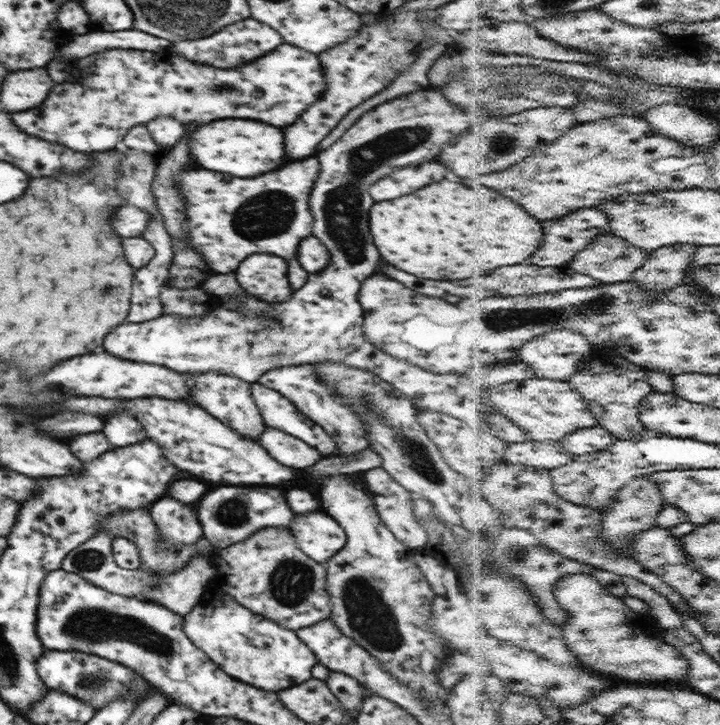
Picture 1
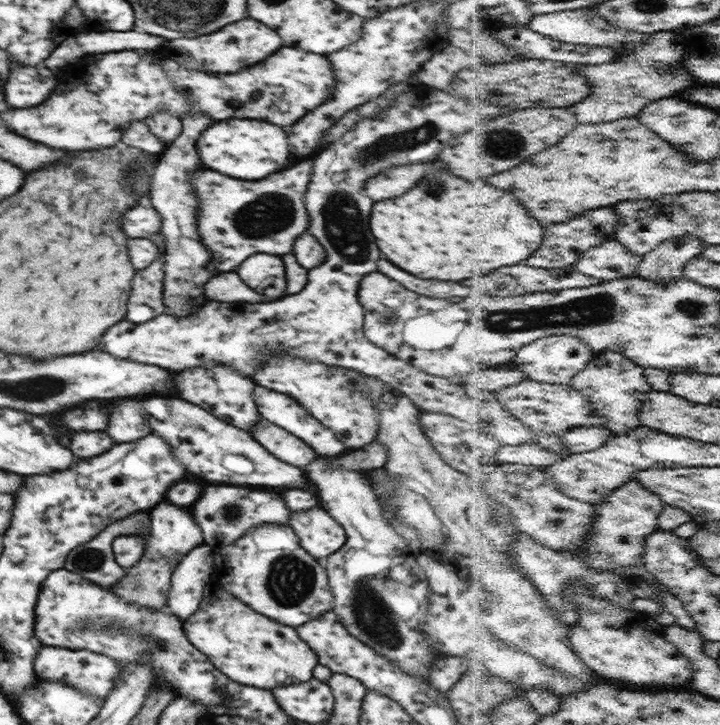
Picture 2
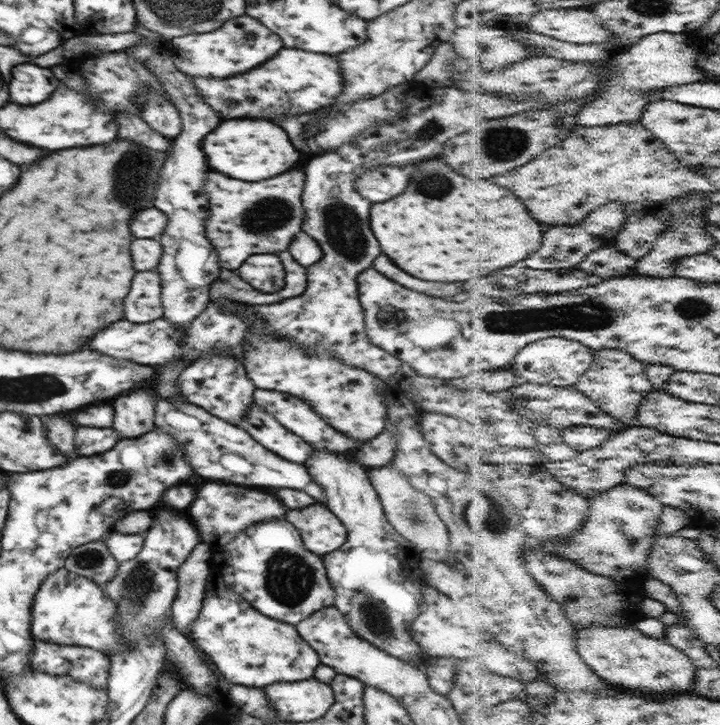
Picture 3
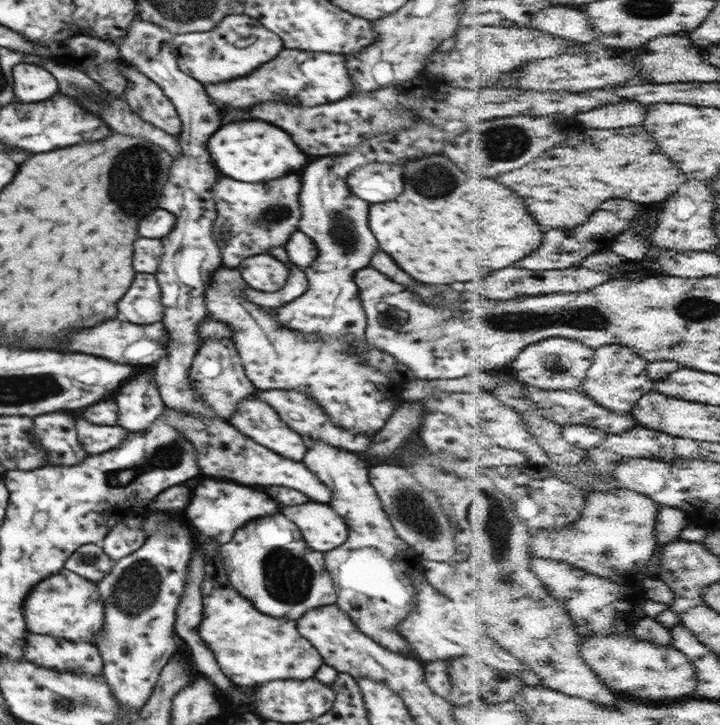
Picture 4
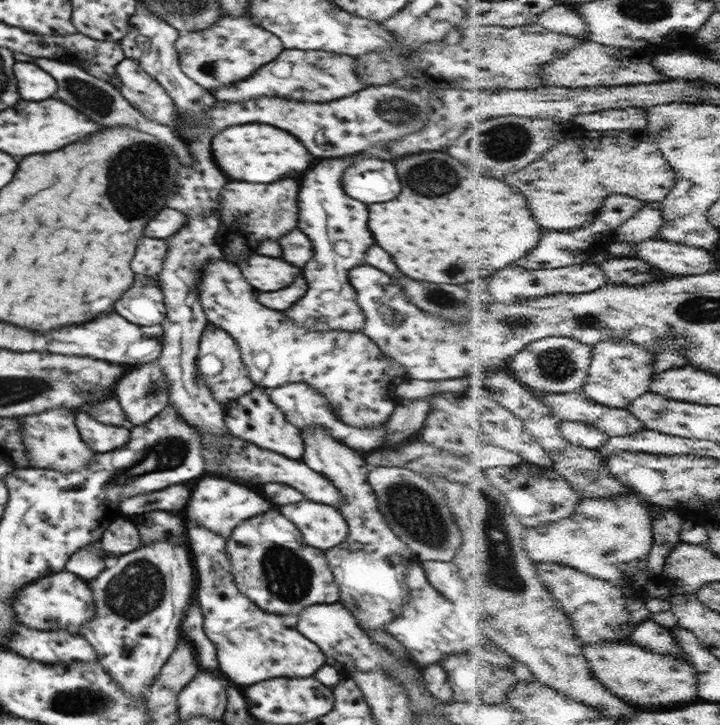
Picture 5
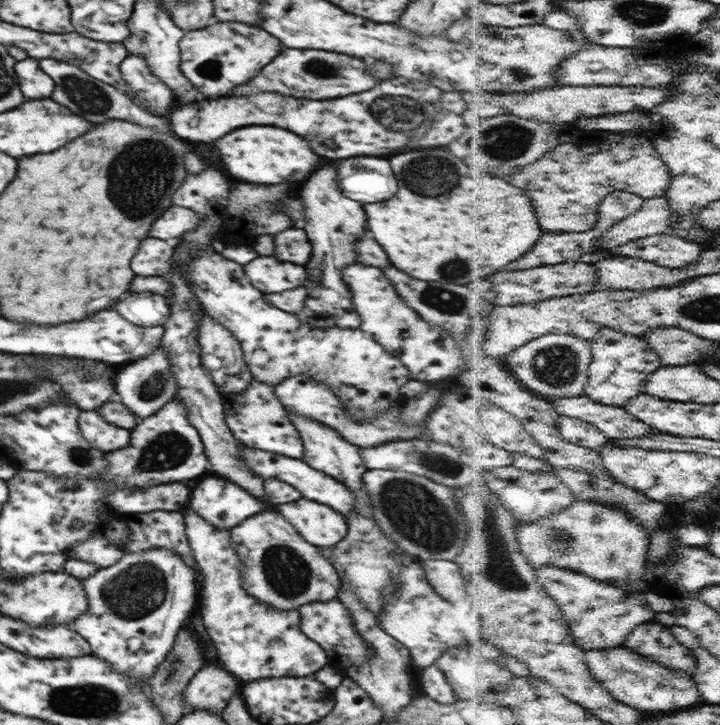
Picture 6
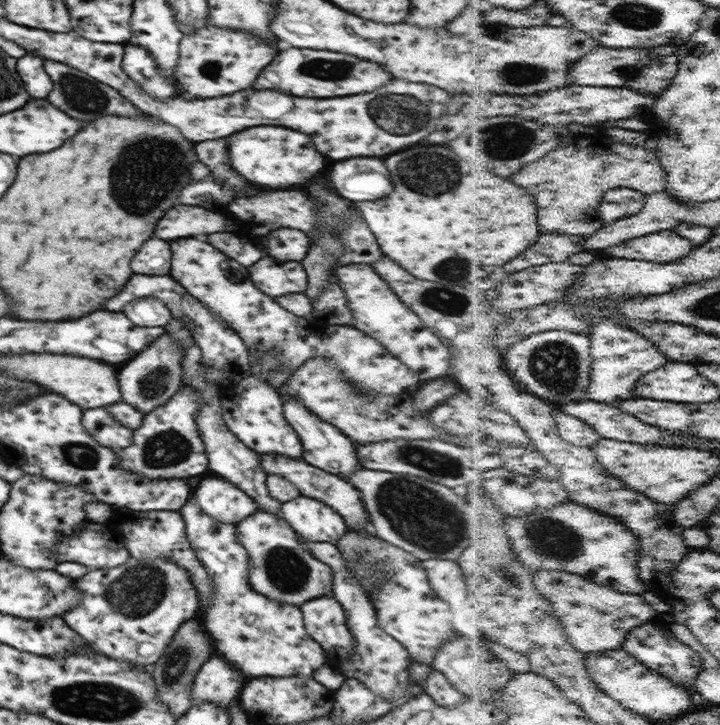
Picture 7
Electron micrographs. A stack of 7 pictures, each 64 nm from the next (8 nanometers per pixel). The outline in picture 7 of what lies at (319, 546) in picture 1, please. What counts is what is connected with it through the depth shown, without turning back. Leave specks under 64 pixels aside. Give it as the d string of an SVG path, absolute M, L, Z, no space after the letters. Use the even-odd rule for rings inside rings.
M300 495L282 503L282 518L306 540L334 543L348 531L345 520L327 504Z

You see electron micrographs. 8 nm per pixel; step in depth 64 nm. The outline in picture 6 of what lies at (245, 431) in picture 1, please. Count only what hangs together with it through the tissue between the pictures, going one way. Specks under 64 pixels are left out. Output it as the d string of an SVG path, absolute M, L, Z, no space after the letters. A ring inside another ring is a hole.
M201 309L201 317L202 321L198 329L201 365L209 372L222 397L244 392L249 387L253 376L246 361L243 360L241 344L228 329L216 323L216 320L203 312L203 309Z

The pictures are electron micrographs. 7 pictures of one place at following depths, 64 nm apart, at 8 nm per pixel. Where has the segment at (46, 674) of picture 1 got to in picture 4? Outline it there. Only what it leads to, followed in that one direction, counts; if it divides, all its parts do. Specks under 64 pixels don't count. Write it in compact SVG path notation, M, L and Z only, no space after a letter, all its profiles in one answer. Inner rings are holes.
M27 631L24 659L38 667L54 671L86 674L96 677L103 674L104 659L99 648L88 642L52 638L49 634Z

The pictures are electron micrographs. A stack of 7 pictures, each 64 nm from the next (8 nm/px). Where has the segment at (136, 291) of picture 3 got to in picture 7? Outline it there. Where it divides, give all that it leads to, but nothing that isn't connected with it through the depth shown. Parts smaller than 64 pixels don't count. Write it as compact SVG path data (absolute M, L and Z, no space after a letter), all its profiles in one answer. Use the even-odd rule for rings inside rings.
M152 297L133 300L122 308L122 312L138 327L164 328L173 317L166 303Z

